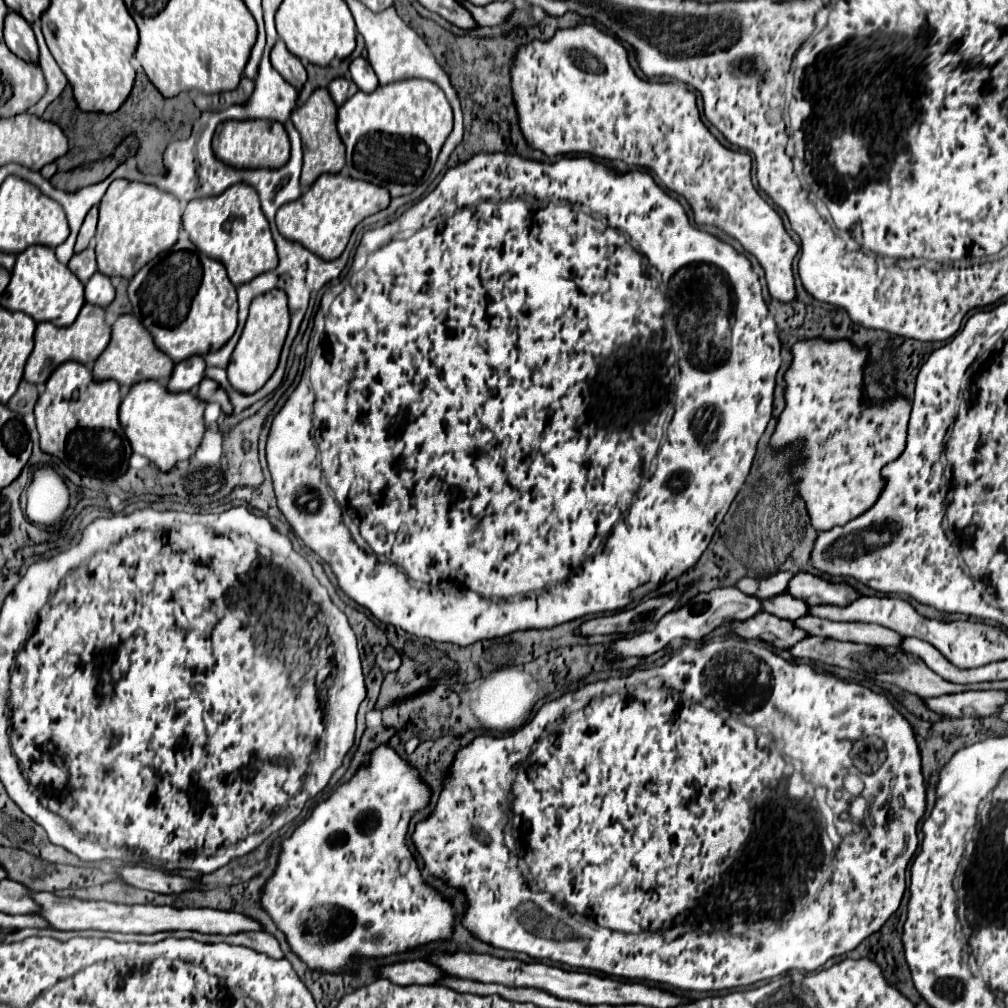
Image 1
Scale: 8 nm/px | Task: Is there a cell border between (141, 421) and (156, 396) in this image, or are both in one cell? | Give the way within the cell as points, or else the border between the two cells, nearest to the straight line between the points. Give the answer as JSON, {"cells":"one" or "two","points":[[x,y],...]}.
{"cells":"one","points":[[141,418]]}

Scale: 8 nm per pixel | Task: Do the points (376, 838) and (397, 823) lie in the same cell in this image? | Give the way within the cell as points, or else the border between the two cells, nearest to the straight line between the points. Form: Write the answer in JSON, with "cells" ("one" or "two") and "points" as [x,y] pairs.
{"cells":"one","points":[[387,830]]}

